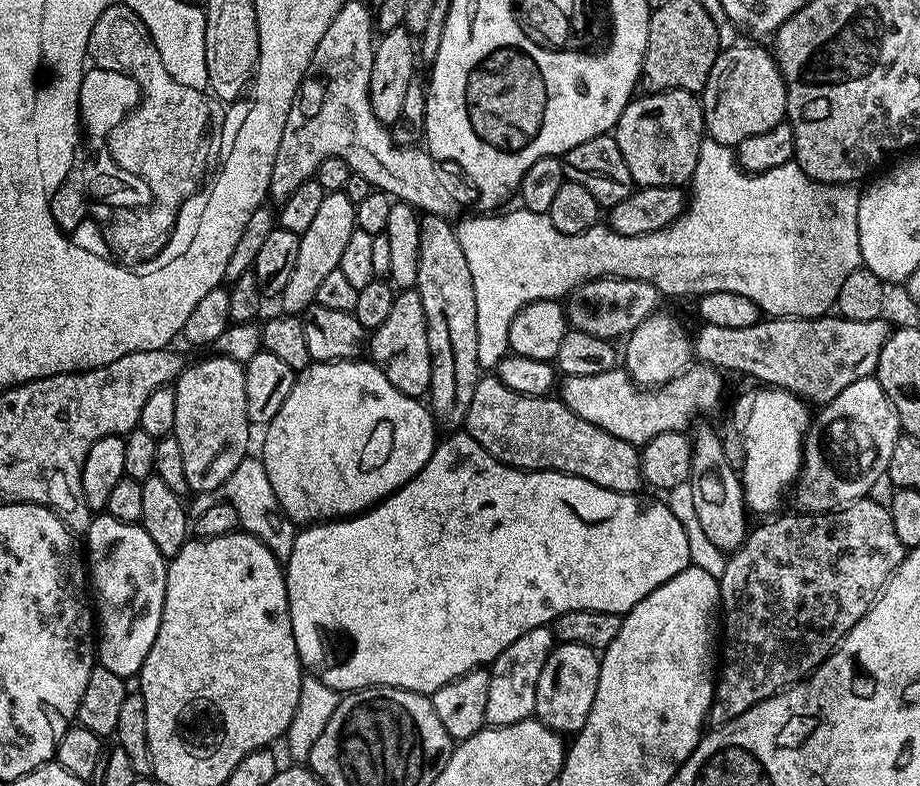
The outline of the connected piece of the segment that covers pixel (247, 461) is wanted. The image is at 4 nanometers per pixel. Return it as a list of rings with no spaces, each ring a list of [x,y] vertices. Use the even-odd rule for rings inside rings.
[[[259,455],[244,456],[242,462],[238,462],[234,474],[230,474],[230,478],[222,486],[218,486],[218,489],[195,493],[185,505],[189,523],[196,521],[208,508],[224,501],[232,504],[234,510],[238,510],[238,522],[243,531],[258,538],[258,542],[269,548],[277,560],[287,561],[290,550],[294,550],[298,526],[289,518],[286,510],[282,510],[282,502],[278,502],[278,494],[274,494],[274,486],[270,486],[270,474],[266,474],[266,466]]]

